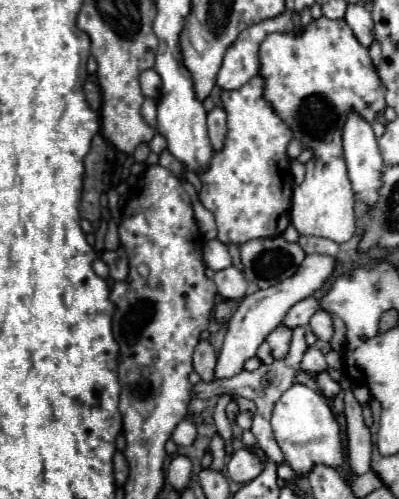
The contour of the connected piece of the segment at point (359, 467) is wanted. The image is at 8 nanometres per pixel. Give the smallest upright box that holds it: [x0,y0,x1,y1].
[344,389,370,475]

